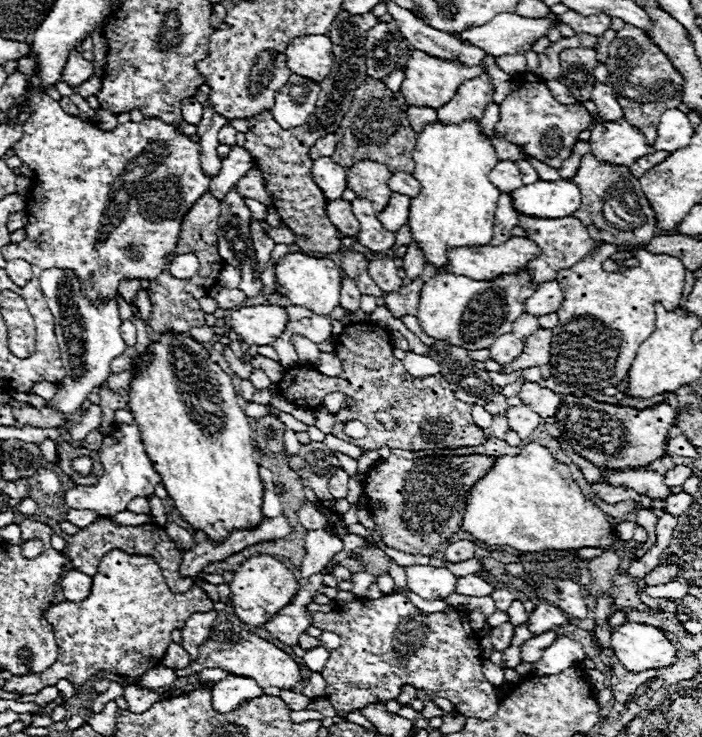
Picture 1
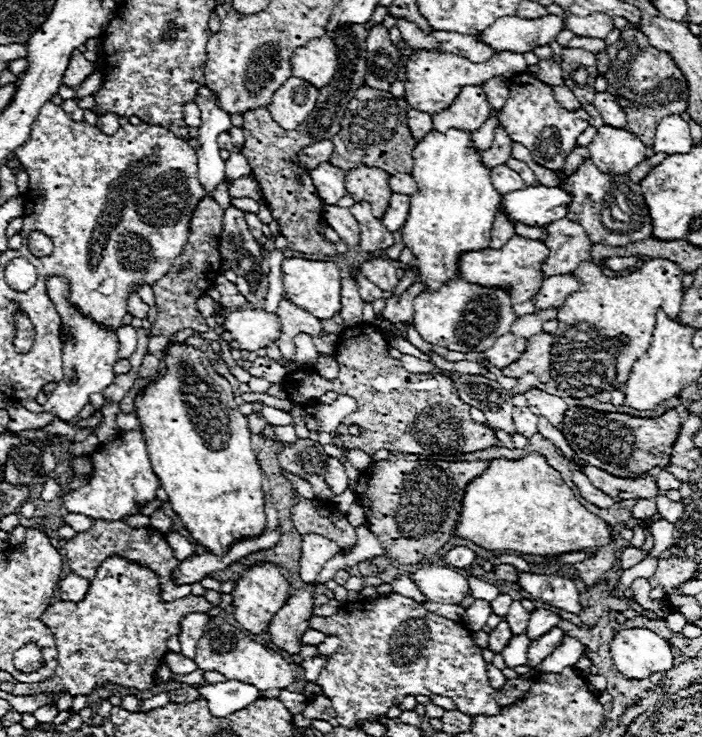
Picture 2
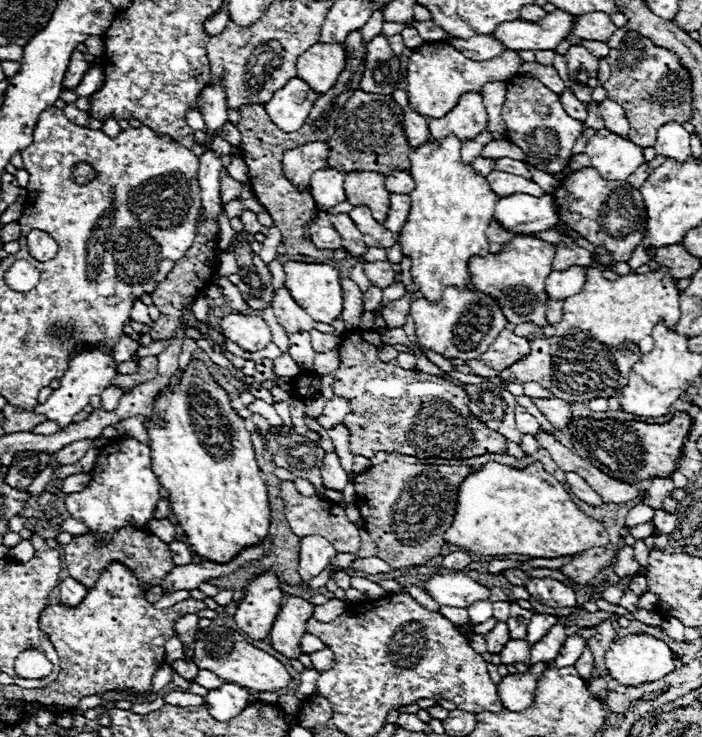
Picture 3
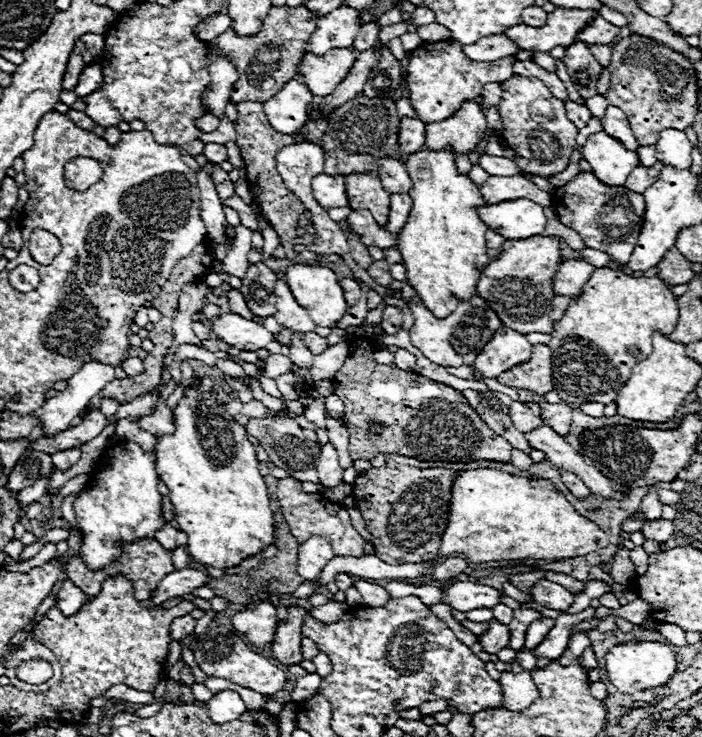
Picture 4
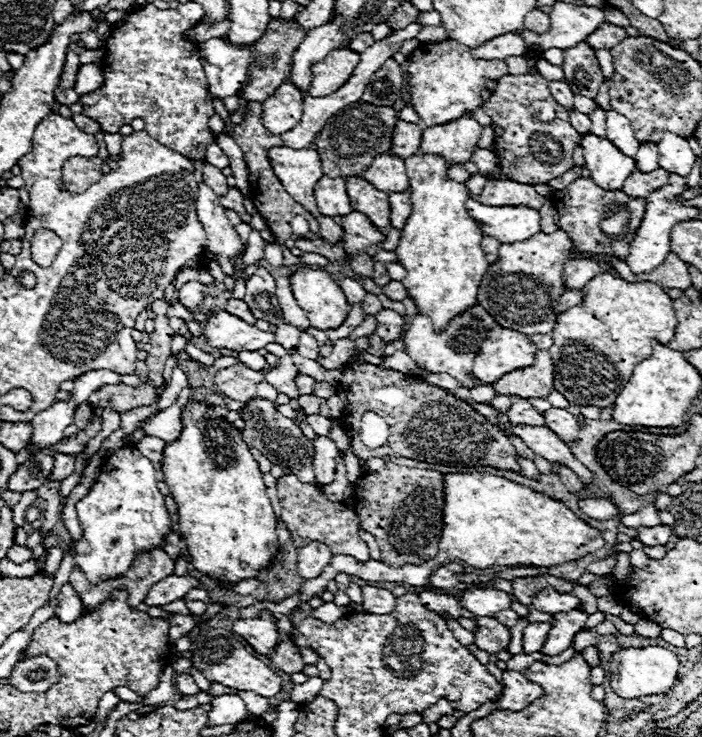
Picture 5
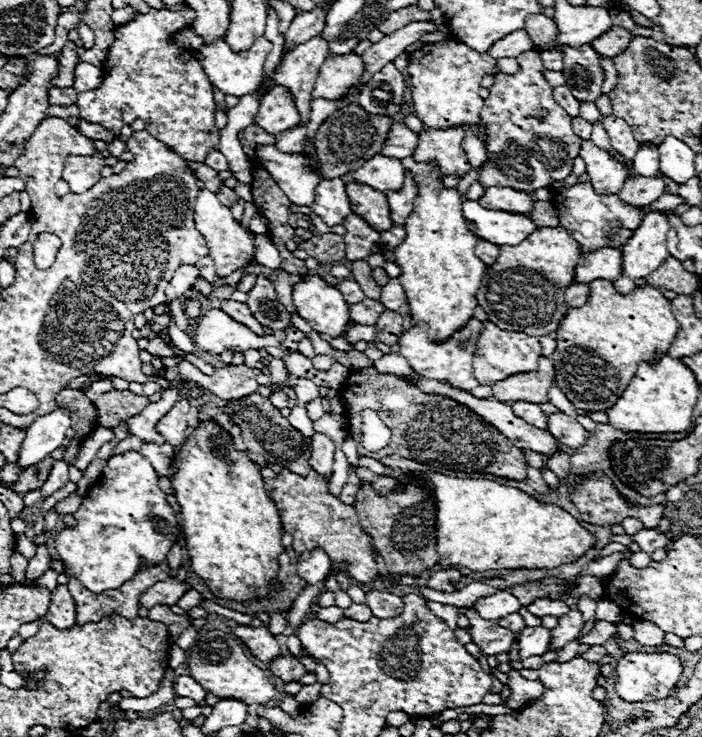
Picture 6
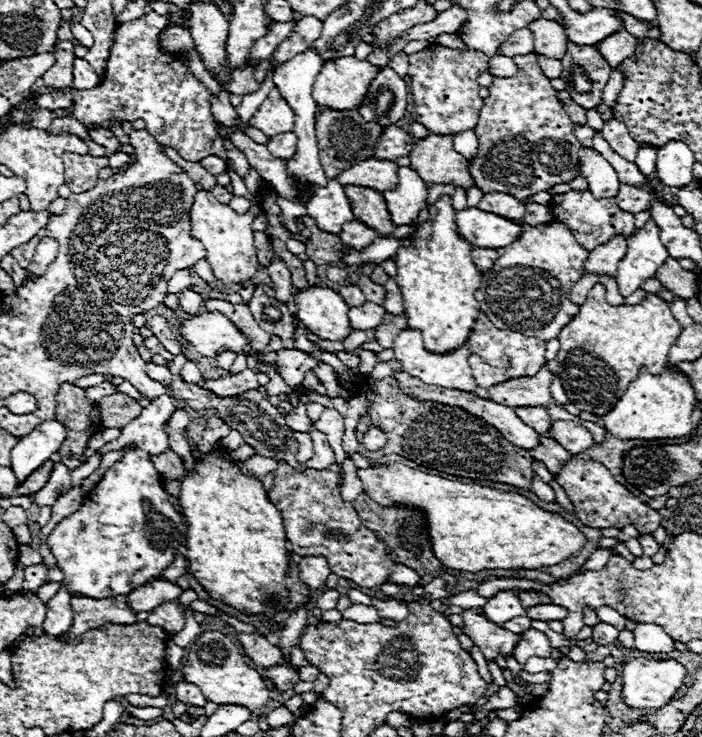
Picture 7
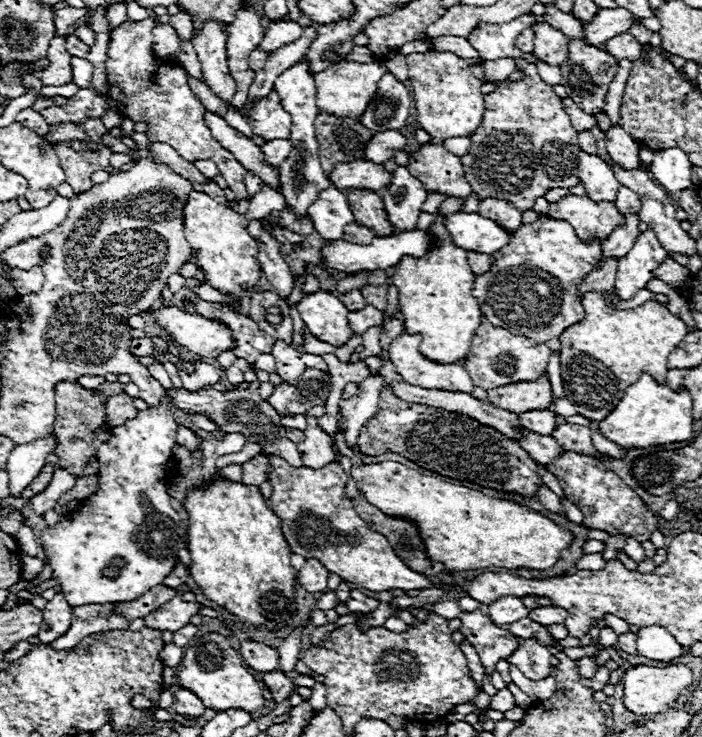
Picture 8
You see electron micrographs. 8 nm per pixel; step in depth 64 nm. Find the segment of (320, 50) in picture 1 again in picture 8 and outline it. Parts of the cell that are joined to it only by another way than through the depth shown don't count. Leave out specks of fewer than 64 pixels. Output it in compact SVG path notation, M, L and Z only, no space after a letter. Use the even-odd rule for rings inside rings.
M338 62L330 66L326 72L316 76L316 92L318 92L318 108L332 116L350 116L360 118L366 112L366 106L378 92L378 82L386 74L386 66L382 62L358 64L358 62Z

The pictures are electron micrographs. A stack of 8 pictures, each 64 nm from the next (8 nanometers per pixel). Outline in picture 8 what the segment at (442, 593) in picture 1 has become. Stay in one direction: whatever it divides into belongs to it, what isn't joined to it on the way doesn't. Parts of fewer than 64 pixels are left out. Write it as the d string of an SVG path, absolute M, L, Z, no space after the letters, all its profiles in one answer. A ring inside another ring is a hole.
M504 596L502 600L496 600L494 604L490 604L486 610L488 610L490 620L494 620L494 624L498 626L518 622L530 614L530 610L522 604L518 596Z

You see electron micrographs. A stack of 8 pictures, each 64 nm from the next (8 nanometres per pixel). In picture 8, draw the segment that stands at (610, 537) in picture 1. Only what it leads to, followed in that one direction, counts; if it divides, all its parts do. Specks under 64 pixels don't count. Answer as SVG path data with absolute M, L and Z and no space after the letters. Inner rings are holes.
M380 462L380 464L362 464L354 466L350 476L354 478L360 494L382 510L386 516L404 518L418 526L422 542L426 546L426 554L430 560L444 564L446 570L478 570L478 568L530 568L530 570L546 570L554 566L560 558L560 552L570 546L572 534L564 532L558 524L548 518L518 506L508 500L492 500L486 498L478 490L470 490L464 486L454 486L442 482L436 476L420 474L412 468L406 468L398 462Z

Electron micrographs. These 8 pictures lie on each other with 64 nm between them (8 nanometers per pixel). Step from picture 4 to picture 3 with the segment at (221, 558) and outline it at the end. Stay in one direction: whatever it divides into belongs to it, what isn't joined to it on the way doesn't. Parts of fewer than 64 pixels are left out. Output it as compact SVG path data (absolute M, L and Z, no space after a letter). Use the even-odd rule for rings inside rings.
M190 362L188 364L188 370L186 372L180 372L180 384L174 386L174 392L168 394L166 390L158 396L156 400L156 414L150 418L150 422L146 422L146 428L148 428L148 436L150 436L150 452L152 452L152 460L154 460L154 474L158 476L160 484L170 492L170 504L172 504L172 512L176 514L178 518L178 524L182 526L182 530L186 532L186 538L188 538L188 544L192 548L192 552L204 560L210 560L210 562L218 562L218 564L226 564L230 560L234 560L244 548L250 548L250 546L258 546L262 544L266 538L268 538L268 528L270 528L270 504L268 504L268 488L266 488L266 482L262 478L262 470L258 468L256 464L256 454L254 454L254 448L252 448L252 442L250 442L250 432L246 428L246 420L242 420L230 406L230 398L228 394L212 380L208 368L202 364L202 362Z

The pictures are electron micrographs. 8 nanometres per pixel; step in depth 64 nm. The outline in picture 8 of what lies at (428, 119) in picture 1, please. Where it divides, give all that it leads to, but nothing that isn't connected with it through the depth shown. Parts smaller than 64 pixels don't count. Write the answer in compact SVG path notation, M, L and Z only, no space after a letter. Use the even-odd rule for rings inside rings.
M376 132L370 138L370 144L364 148L364 160L382 164L388 158L394 158L394 152L406 146L406 138L400 132Z

